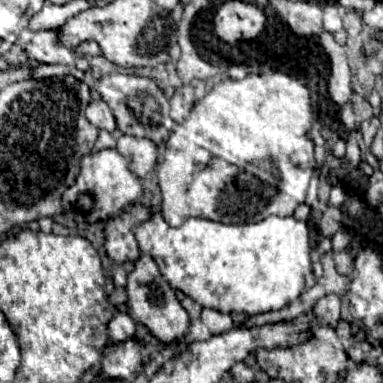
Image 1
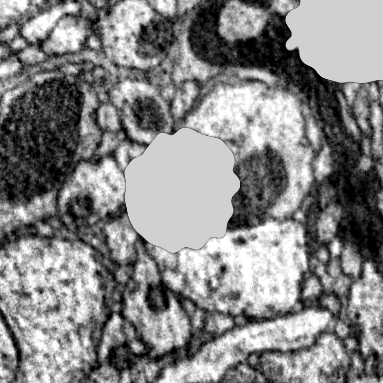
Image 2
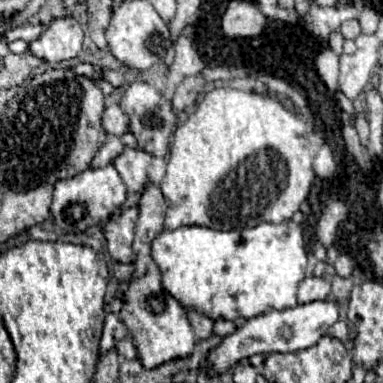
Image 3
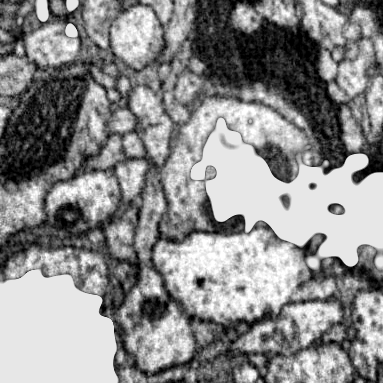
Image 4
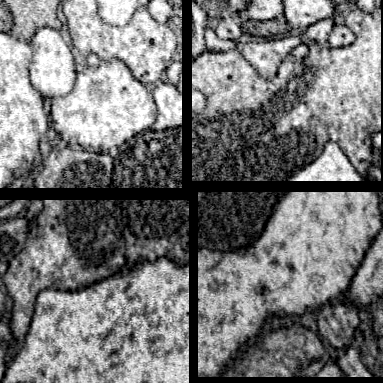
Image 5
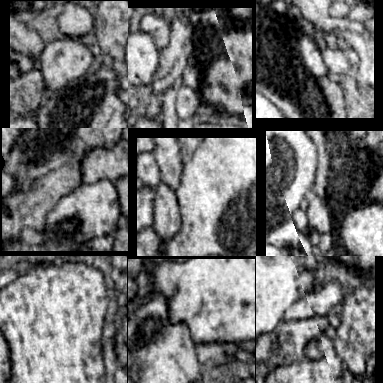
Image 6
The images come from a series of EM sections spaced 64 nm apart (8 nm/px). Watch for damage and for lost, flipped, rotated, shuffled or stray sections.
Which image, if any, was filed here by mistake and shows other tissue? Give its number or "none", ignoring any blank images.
5

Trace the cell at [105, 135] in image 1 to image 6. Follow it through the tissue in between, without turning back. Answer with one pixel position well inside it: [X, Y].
[112, 164]

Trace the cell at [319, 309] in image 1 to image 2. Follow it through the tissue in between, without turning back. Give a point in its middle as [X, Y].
[332, 302]

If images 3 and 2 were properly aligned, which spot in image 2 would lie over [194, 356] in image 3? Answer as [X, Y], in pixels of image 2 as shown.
[194, 356]

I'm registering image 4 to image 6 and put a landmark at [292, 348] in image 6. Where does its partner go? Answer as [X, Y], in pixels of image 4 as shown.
[297, 336]

